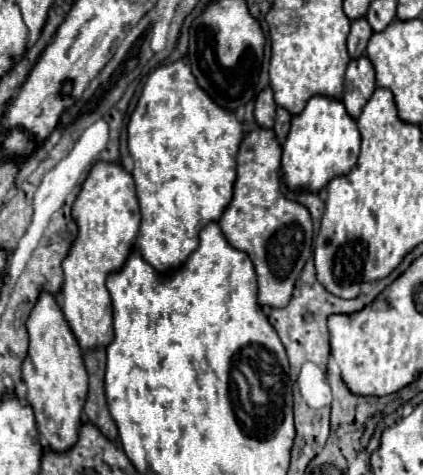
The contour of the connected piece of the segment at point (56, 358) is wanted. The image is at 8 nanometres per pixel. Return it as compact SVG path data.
M41 293L37 305L27 319L29 353L23 363L23 381L27 385L27 401L35 413L39 433L47 445L65 453L77 443L79 427L83 423L83 405L87 399L87 371L81 359L81 349L55 301L53 295Z

